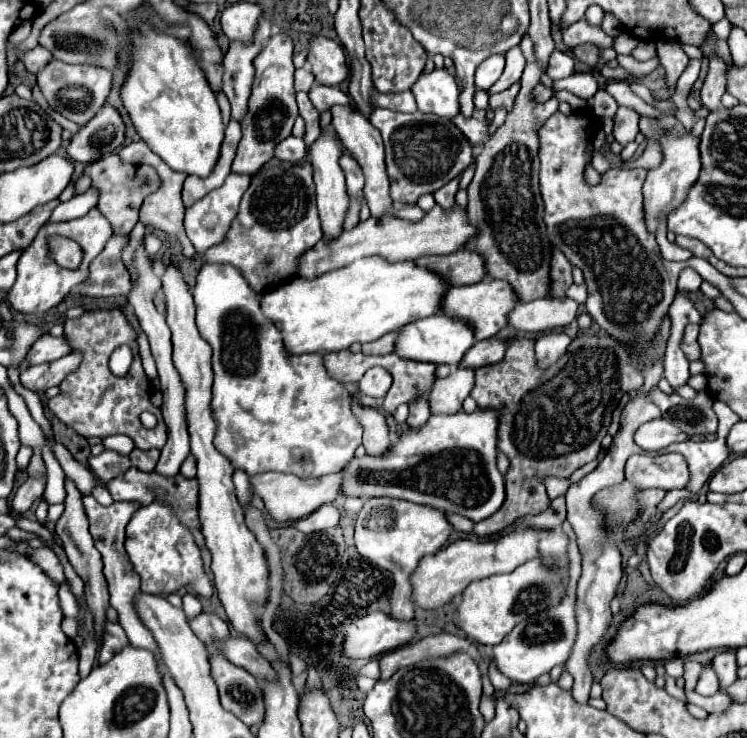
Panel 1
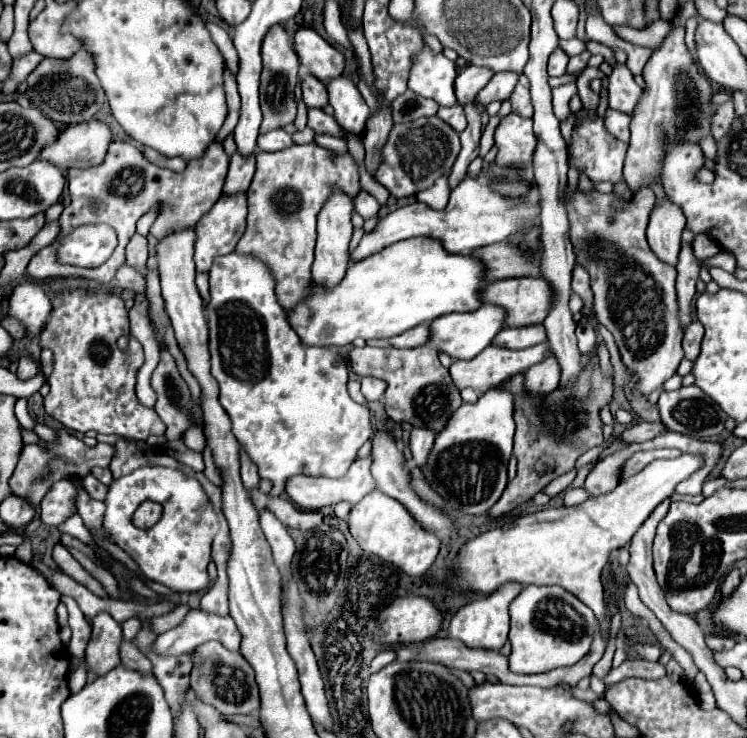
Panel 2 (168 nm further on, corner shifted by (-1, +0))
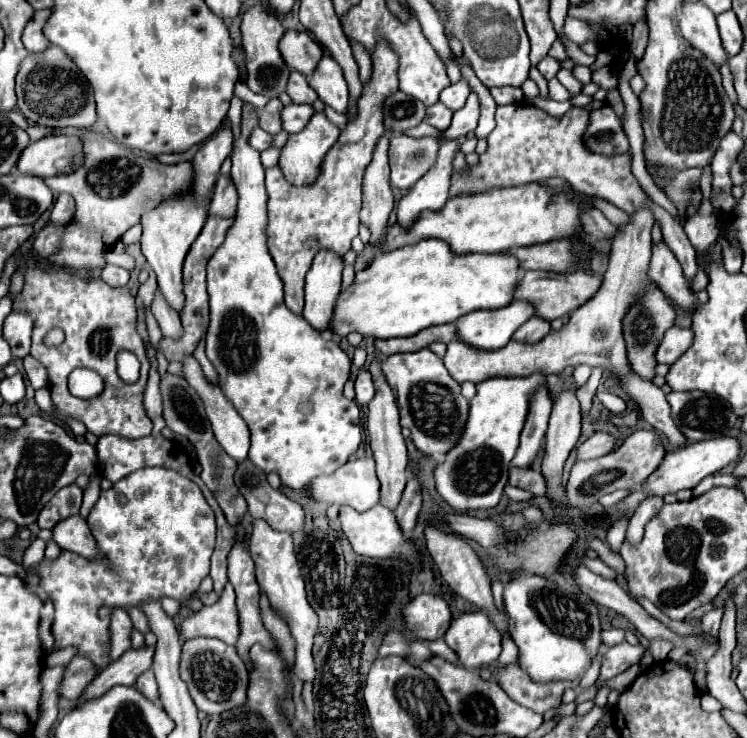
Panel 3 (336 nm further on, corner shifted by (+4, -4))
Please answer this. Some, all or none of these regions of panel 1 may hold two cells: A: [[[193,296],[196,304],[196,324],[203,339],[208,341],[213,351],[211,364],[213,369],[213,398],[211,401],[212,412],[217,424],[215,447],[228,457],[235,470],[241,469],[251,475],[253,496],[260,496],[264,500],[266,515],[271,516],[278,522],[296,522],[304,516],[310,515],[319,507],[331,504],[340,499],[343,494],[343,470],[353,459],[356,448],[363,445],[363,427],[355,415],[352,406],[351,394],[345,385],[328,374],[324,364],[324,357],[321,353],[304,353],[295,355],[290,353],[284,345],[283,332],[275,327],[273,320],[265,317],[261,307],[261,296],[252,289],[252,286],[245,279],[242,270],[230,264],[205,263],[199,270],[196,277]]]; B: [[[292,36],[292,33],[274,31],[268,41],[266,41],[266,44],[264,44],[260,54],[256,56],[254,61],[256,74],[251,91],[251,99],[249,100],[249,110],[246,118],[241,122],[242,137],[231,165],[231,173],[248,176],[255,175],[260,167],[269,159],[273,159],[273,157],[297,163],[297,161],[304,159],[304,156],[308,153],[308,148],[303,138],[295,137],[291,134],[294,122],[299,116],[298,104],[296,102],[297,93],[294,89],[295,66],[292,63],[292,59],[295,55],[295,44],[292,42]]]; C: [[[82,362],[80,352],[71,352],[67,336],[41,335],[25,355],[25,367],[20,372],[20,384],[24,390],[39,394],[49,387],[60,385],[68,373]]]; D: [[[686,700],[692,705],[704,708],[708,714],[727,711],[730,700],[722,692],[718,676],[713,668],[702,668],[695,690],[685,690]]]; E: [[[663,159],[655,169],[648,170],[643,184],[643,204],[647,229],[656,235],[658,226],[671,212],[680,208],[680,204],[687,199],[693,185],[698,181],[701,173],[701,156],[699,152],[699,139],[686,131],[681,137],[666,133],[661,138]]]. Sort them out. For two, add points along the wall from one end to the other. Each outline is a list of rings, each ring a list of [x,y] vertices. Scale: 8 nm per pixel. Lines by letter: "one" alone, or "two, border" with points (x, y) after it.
A: two, border (342, 472), (333, 472), (315, 477), (302, 477), (291, 473), (268, 471), (251, 476)
B: two, border (291, 134), (281, 139), (275, 145), (273, 150), (275, 156)
C: two, border (70, 351), (56, 360), (25, 367)
D: two, border (720, 689), (709, 695), (702, 695), (694, 690)
E: one

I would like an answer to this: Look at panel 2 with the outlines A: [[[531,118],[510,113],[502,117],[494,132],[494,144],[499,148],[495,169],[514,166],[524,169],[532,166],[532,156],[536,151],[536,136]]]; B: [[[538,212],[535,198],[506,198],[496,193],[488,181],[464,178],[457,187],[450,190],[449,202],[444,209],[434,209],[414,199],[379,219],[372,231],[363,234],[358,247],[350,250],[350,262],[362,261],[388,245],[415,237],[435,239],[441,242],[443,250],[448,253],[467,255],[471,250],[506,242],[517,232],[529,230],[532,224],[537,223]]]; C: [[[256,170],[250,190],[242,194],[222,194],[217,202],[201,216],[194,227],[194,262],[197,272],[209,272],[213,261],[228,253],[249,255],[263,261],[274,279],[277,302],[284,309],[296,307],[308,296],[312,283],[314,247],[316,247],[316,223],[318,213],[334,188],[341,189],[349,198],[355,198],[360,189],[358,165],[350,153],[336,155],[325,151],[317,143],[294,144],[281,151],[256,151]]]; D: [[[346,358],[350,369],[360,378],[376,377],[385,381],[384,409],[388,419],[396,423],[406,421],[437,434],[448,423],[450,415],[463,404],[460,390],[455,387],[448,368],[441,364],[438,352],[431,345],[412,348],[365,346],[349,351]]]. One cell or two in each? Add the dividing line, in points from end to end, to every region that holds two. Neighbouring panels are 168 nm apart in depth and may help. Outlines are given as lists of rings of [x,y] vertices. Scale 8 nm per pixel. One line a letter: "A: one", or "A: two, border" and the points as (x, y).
A: one
B: one
C: two, border (246, 192), (248, 197), (246, 201), (245, 227), (234, 246), (234, 251)
D: one

